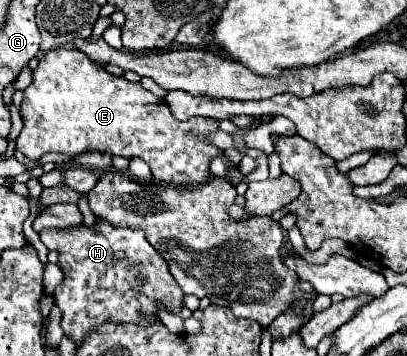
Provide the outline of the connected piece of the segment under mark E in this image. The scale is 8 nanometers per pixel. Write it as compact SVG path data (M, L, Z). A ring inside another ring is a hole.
M70 46L40 56L34 82L24 90L20 114L24 128L16 140L16 148L30 160L40 160L46 152L110 152L122 158L138 156L146 160L156 180L174 186L198 186L210 180L210 160L224 156L224 152L206 142L206 138L218 130L216 120L176 120L166 102L144 90L142 84L108 74L84 52L76 52Z

